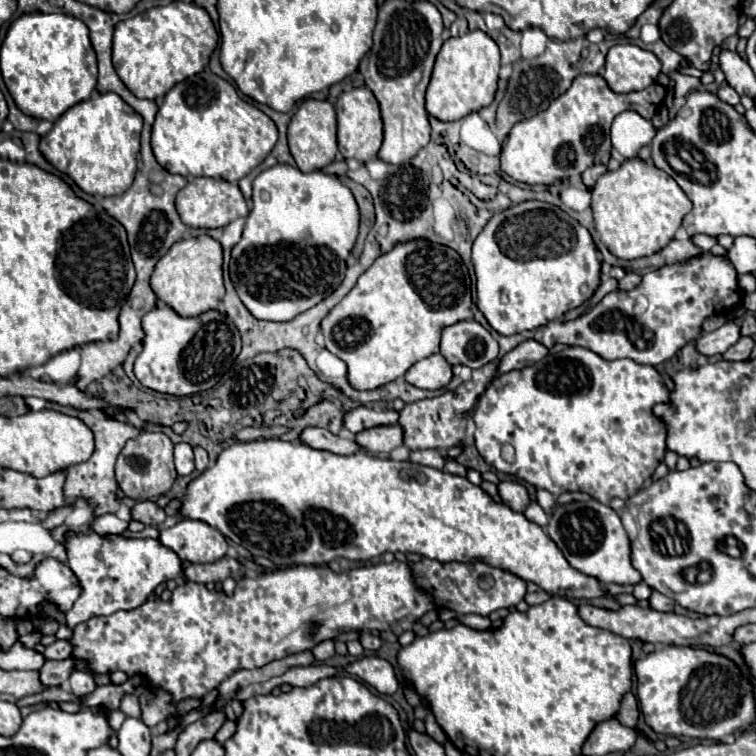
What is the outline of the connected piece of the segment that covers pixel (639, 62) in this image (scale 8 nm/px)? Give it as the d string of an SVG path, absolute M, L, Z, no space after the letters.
M616 44L608 50L604 80L614 92L636 92L648 88L660 74L660 60L636 44Z

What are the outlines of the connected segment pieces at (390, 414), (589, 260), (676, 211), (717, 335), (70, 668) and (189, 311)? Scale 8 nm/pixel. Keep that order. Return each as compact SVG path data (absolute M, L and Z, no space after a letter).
M366 406L352 408L344 416L344 428L352 434L358 434L366 428L396 424L396 422L398 422L398 412L396 410L372 410L372 408L366 408Z
M528 200L528 202L520 202L500 214L494 214L488 224L484 226L484 230L478 234L478 238L474 240L472 245L472 262L474 270L476 270L476 278L478 278L478 308L480 312L486 316L488 324L498 332L498 334L504 334L504 336L512 336L512 334L518 334L518 332L524 332L524 330L536 330L538 326L544 326L552 320L558 320L562 318L568 310L572 308L578 308L580 304L584 304L586 300L590 300L594 296L594 292L598 290L598 284L600 284L600 260L598 260L598 250L594 246L594 240L588 232L588 228L584 228L576 218L572 218L570 214L562 212L558 206L552 206L548 202L536 202L536 200Z
M630 158L626 160L618 170L608 170L602 174L596 182L596 186L591 189L591 210L594 212L594 228L600 234L600 240L606 244L606 248L624 260L632 258L642 258L658 252L664 248L676 234L676 230L682 224L682 218L690 212L692 202L688 196L682 192L682 188L676 184L672 176L668 176L664 170L656 168L650 162L644 162L640 158Z
M726 322L722 328L696 338L696 350L706 358L724 354L732 344L738 342L738 338L740 338L740 326L736 322Z
M68 656L66 660L46 660L44 666L40 668L40 680L46 686L66 686L70 672L82 670L82 672L92 672L90 664L82 658Z
M196 236L176 242L166 256L162 256L150 280L156 296L174 308L180 316L200 316L218 306L224 296L222 280L222 246L210 236Z

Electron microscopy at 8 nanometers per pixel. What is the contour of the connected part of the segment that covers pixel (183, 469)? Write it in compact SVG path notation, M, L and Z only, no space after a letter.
M176 444L174 464L180 476L188 476L194 472L194 450L190 444Z

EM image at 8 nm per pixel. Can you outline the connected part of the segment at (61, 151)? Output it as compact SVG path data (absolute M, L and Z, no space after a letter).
M106 92L96 100L84 100L66 110L54 122L54 128L42 136L40 152L52 166L68 174L80 190L94 196L116 196L126 192L134 182L140 132L142 116L118 94Z

